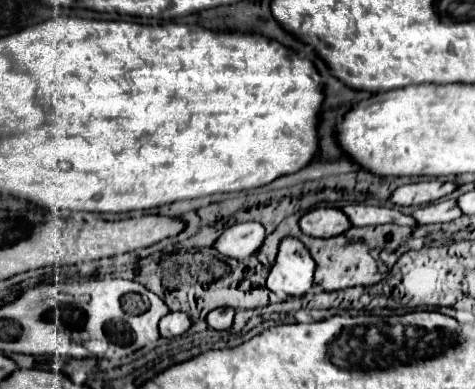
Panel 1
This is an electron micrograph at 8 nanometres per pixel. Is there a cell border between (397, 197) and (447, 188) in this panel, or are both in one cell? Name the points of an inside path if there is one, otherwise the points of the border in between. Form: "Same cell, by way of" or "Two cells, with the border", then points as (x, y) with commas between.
Same cell, by way of (412, 190), (437, 193)

